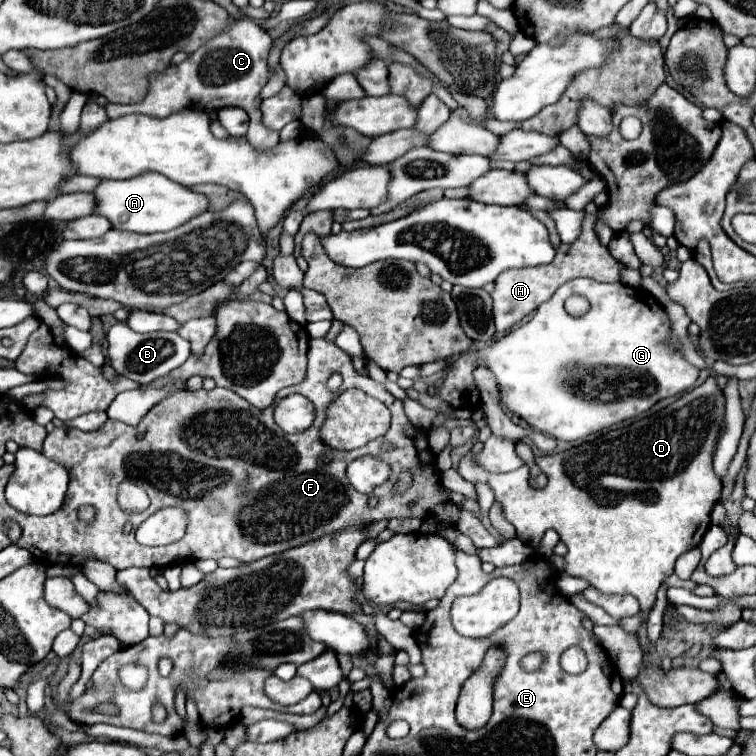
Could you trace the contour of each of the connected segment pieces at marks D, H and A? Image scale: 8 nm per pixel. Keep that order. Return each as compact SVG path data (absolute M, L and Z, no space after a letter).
M710 376L702 386L648 418L604 432L594 440L586 440L564 452L538 456L536 464L548 476L546 488L529 486L529 468L526 465L510 473L482 472L472 464L470 454L462 458L458 472L472 484L484 482L492 488L504 518L516 528L516 534L524 544L538 546L546 530L556 530L560 540L568 546L566 574L588 580L590 586L604 594L632 594L640 602L640 610L650 612L662 580L674 572L676 558L690 550L690 546L698 546L710 526L710 512L722 490L712 468L712 456L722 422L724 394Z
M586 214L584 222L582 222L580 236L570 244L560 242L560 246L556 248L556 258L550 264L506 270L494 280L494 290L492 290L490 296L492 296L492 302L494 302L492 314L494 314L496 332L508 332L524 316L534 312L542 302L548 302L562 284L566 284L574 278L586 276L586 278L592 278L592 280L598 280L598 282L620 282L620 274L626 266L622 262L618 262L608 252L606 246L600 244L600 240L594 232L594 222L596 222L596 218L592 214Z
M138 174L138 178L126 180L100 180L100 184L94 190L94 198L94 214L108 218L112 228L116 230L138 234L168 232L176 226L182 226L184 222L208 208L208 200L202 194L180 186L162 174Z

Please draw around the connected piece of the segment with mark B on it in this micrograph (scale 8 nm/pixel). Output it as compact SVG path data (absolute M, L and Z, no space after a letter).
M124 322L114 324L108 334L108 358L112 368L120 374L126 376L138 384L150 384L152 380L166 376L174 368L182 366L186 358L190 356L190 344L180 338L176 332L150 332L150 334L138 334L130 330Z

